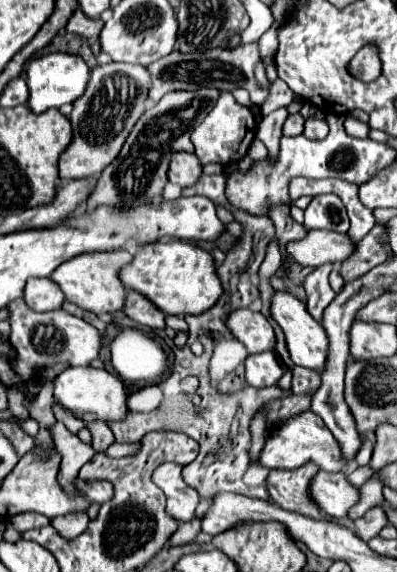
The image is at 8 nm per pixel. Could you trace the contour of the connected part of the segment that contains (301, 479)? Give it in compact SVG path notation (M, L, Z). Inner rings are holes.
M315 463L301 465L293 471L271 471L267 477L267 491L275 505L287 511L303 513L309 517L321 517L319 507L309 497L309 483L317 475Z

